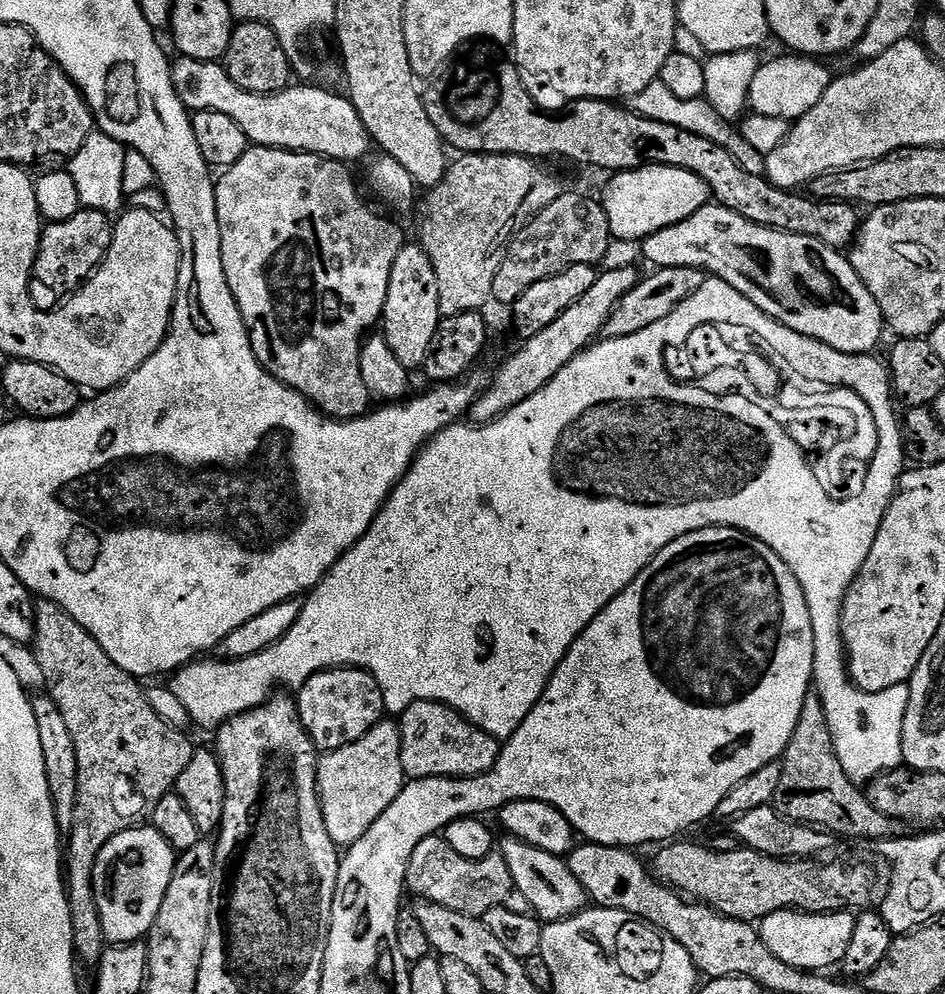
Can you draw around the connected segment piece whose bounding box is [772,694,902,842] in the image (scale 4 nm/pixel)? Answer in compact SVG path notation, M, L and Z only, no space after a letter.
M810 694L806 702L802 702L802 714L798 714L798 726L794 726L794 734L786 746L782 757L782 783L778 785L778 794L774 794L772 804L781 816L799 824L810 824L833 837L849 836L852 840L890 840L899 837L902 832L901 821L892 820L882 810L874 810L874 806L862 791L861 785L849 778L846 770L842 770L842 762L838 762L834 750L834 738L830 726L826 722L826 710L822 706L820 697Z

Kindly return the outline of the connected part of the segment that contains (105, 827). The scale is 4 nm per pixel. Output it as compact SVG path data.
M40 600L36 604L34 651L38 666L42 666L47 695L51 696L58 710L62 710L62 718L74 738L74 750L78 750L78 802L74 806L72 828L66 834L66 887L76 959L81 965L96 966L100 963L106 941L94 902L94 862L110 837L147 821L154 806L158 806L166 793L175 789L178 774L182 774L190 763L194 745L184 737L181 729L171 728L162 722L162 718L158 718L158 714L154 714L147 691L143 687L140 689L141 681L114 663L110 654L106 654L106 650L94 642L85 628L78 626L70 614L49 600Z

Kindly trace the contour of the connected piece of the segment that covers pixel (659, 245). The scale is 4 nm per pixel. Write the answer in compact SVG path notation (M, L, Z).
M706 203L702 210L694 210L690 218L674 226L666 226L666 230L658 230L658 234L650 234L642 241L642 248L645 258L652 266L701 269L715 279L724 280L734 286L738 294L750 298L750 302L754 302L758 310L762 310L778 323L839 352L855 356L875 353L880 335L885 335L886 325L882 310L878 302L874 302L870 290L866 290L862 278L858 278L851 259L843 251L826 246L821 240L763 228L742 218L742 214L734 214L734 210L721 204Z

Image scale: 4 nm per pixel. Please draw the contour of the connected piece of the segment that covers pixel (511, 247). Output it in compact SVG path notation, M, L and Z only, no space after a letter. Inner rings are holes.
M572 190L565 191L564 195L559 196L546 210L533 216L515 236L512 237L512 243L508 245L507 252L504 253L502 266L498 266L498 274L494 278L494 290L492 291L492 300L495 303L511 306L515 304L534 282L542 282L554 274L562 274L570 266L579 264L599 265L599 260L604 260L608 256L608 247L614 244L614 237L610 230L610 222L606 218L606 210L599 199L591 200L588 196L579 196Z

